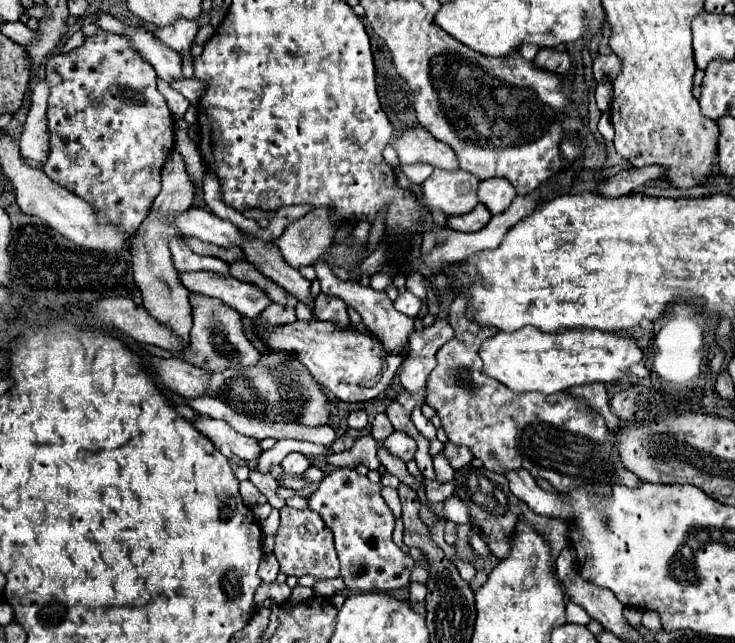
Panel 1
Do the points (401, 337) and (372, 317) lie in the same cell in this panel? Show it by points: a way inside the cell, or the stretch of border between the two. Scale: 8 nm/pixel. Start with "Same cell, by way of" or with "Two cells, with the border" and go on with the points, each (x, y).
Same cell, by way of (370, 323)

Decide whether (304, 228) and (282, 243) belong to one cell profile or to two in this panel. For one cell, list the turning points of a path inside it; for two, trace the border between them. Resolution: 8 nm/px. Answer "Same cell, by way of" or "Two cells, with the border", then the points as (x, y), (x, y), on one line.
Same cell, by way of (293, 233)

